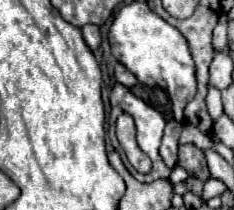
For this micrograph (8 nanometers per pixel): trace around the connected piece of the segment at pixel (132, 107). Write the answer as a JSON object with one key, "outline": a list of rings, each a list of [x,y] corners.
{"outline":[[[114,84],[112,92],[110,92],[110,104],[112,104],[112,118],[118,116],[118,106],[120,106],[122,112],[126,112],[134,118],[134,124],[136,124],[136,130],[138,130],[138,146],[152,160],[152,170],[148,174],[140,174],[134,168],[130,168],[132,176],[138,178],[140,182],[154,182],[154,180],[160,180],[160,178],[168,178],[170,168],[162,162],[162,158],[158,154],[164,124],[166,124],[164,116],[158,110],[154,110],[152,106],[148,106],[144,100],[136,98],[122,84]]]}

